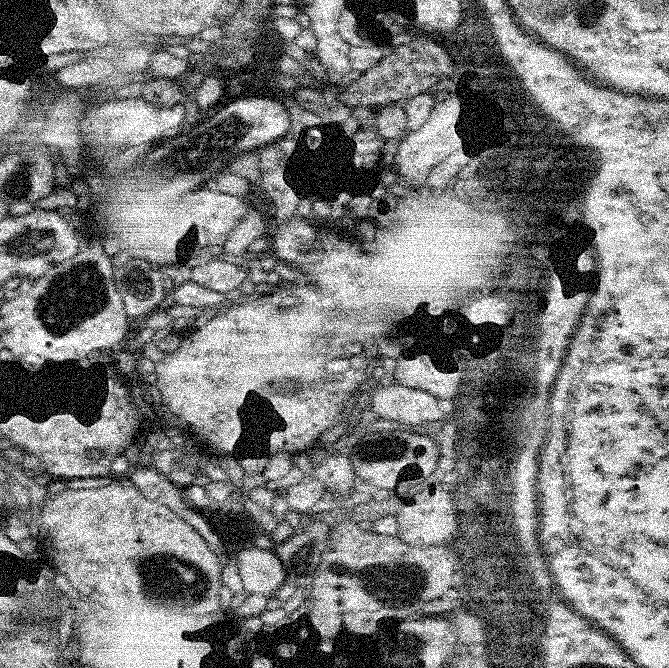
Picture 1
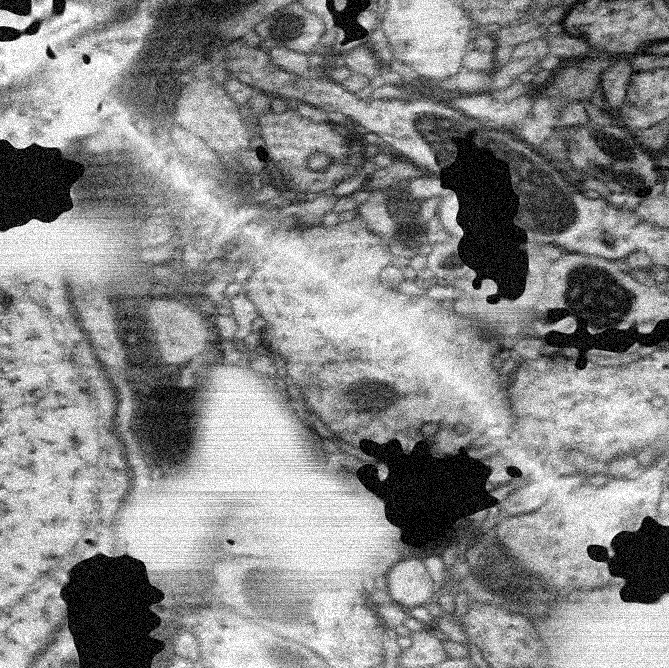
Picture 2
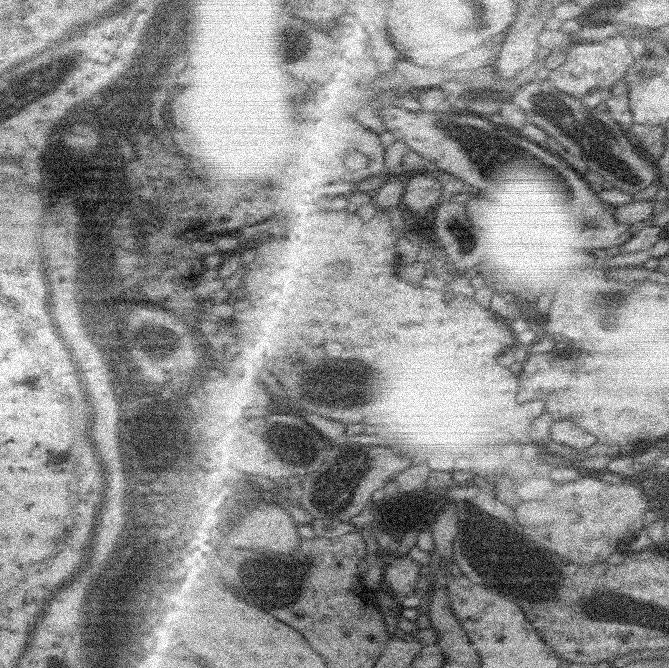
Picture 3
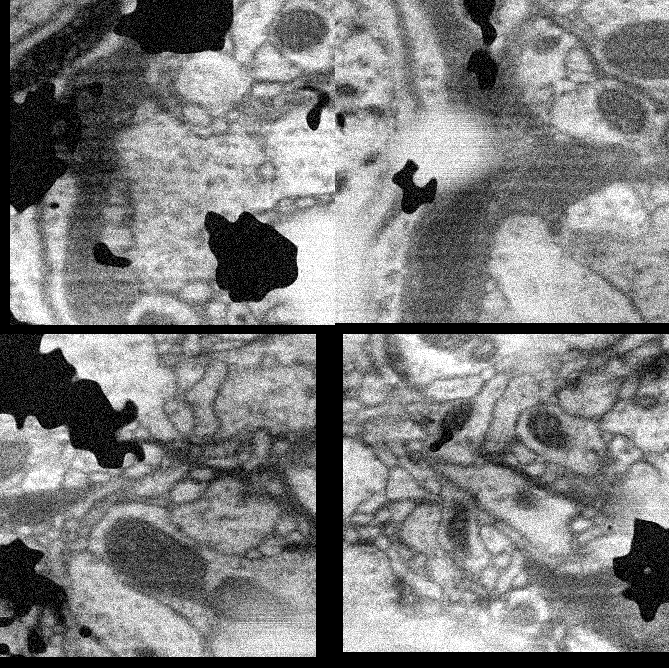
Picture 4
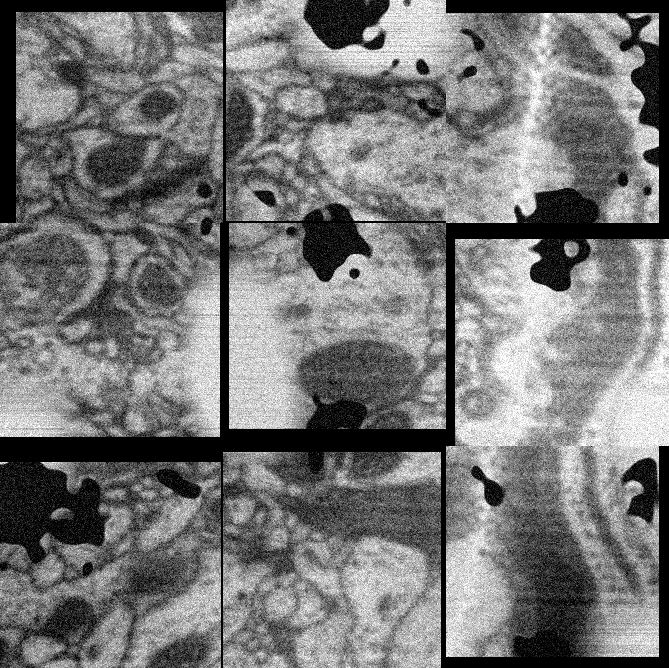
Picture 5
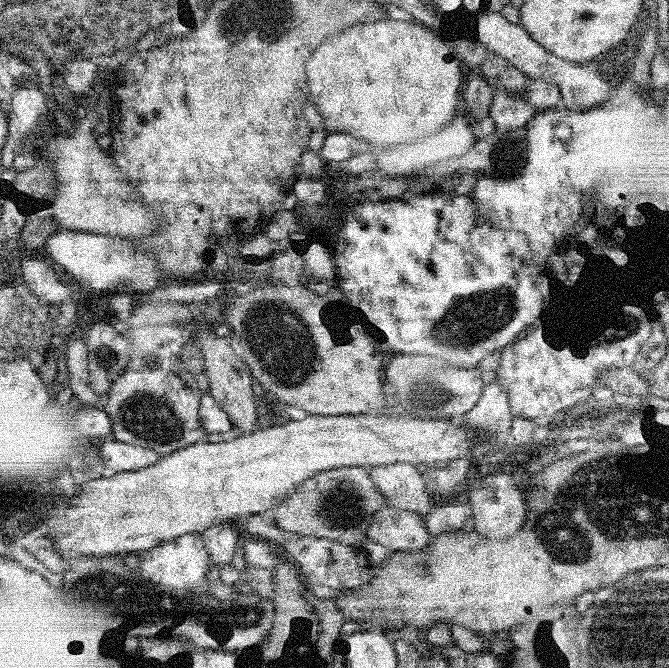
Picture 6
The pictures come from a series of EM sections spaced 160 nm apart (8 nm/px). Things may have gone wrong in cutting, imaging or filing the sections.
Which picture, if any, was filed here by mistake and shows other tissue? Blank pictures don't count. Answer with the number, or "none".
6

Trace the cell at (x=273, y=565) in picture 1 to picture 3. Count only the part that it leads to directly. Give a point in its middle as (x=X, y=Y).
(x=402, y=578)

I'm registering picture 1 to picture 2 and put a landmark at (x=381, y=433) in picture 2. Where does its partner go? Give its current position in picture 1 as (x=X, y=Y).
(x=293, y=427)

